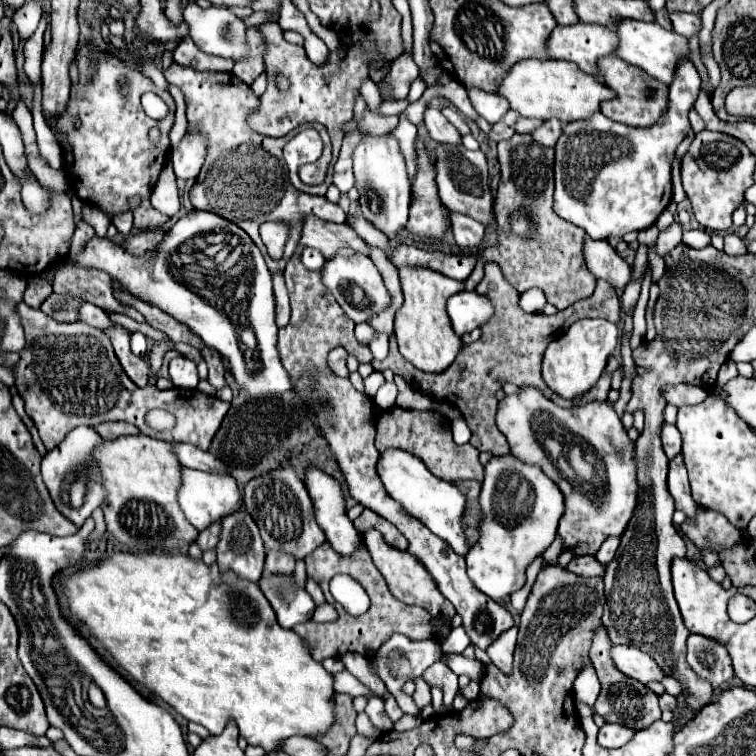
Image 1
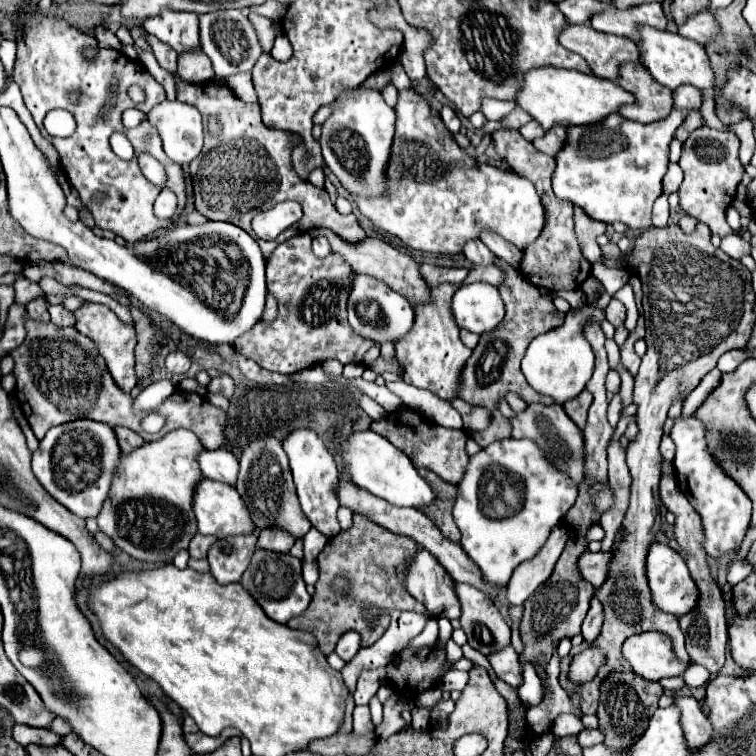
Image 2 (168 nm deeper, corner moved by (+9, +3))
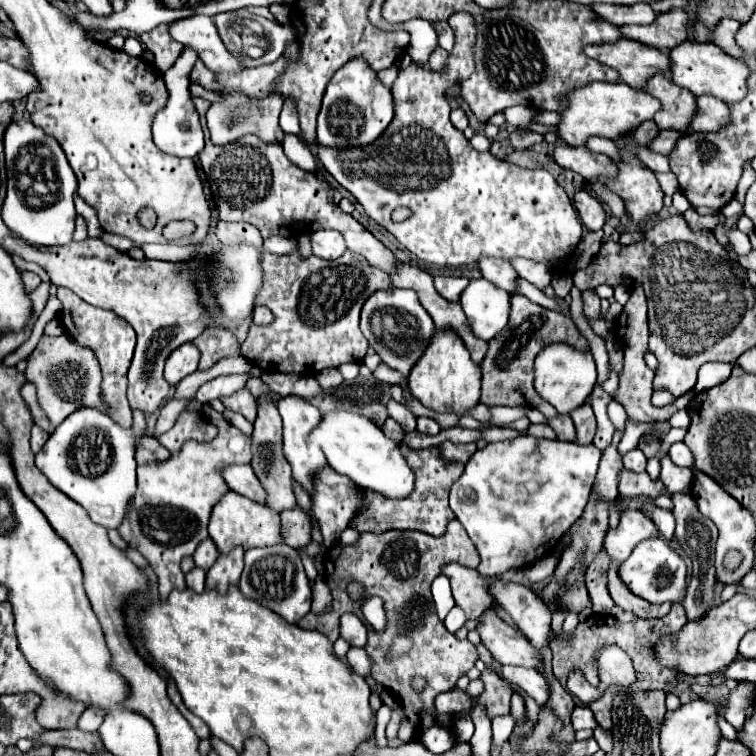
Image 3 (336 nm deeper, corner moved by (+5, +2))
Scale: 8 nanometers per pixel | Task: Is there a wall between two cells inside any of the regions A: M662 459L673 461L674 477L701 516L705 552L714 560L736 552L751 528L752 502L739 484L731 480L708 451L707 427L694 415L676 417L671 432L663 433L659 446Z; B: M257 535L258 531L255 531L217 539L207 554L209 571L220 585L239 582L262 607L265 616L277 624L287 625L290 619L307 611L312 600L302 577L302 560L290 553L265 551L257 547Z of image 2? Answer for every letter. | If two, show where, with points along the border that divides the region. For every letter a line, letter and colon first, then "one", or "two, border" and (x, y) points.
A: two, border (669, 433), (674, 444), (673, 460)
B: two, border (257, 547), (251, 554), (246, 569), (241, 574), (240, 582)

